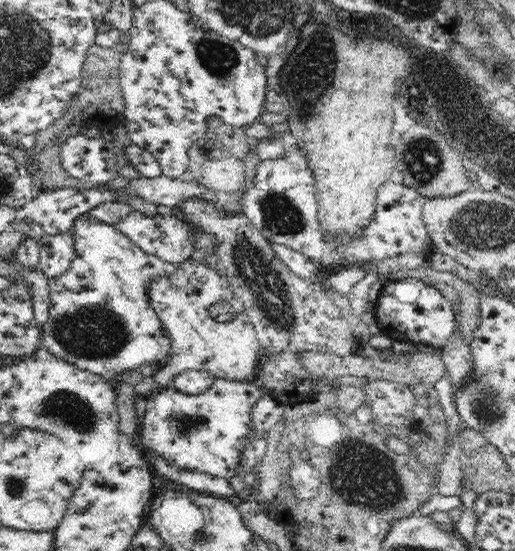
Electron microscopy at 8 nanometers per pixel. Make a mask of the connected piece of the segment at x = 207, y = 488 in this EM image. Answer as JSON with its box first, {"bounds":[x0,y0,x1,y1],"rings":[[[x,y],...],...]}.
{"bounds":[147,456,243,503],"rings":[[[147,456],[147,459],[153,472],[166,475],[168,479],[174,482],[175,486],[180,482],[180,484],[190,486],[190,488],[194,488],[194,490],[212,498],[226,499],[237,503],[243,498],[243,494],[236,492],[226,478],[210,476],[200,472],[176,471],[176,469],[170,469],[170,465],[166,465],[158,457],[151,458],[151,456]]]}

